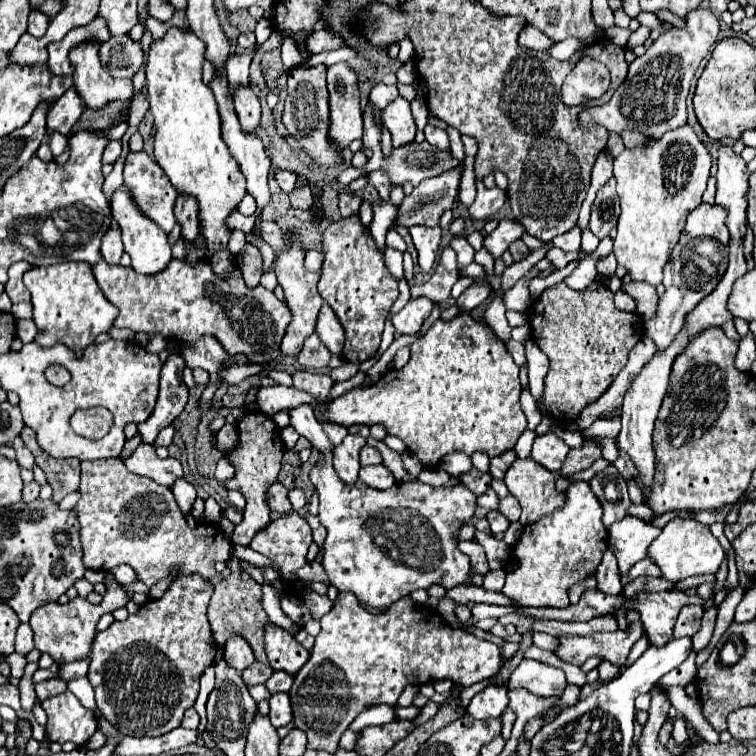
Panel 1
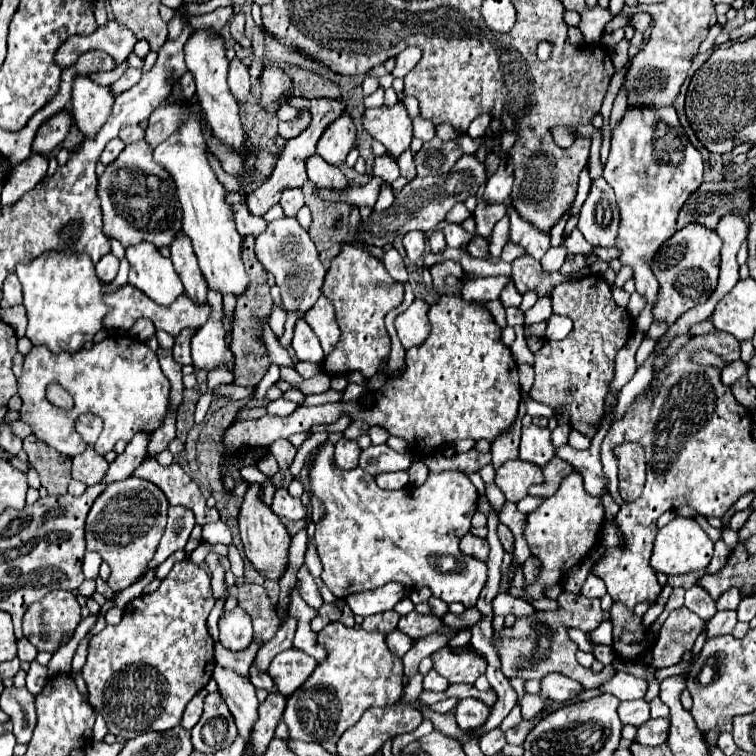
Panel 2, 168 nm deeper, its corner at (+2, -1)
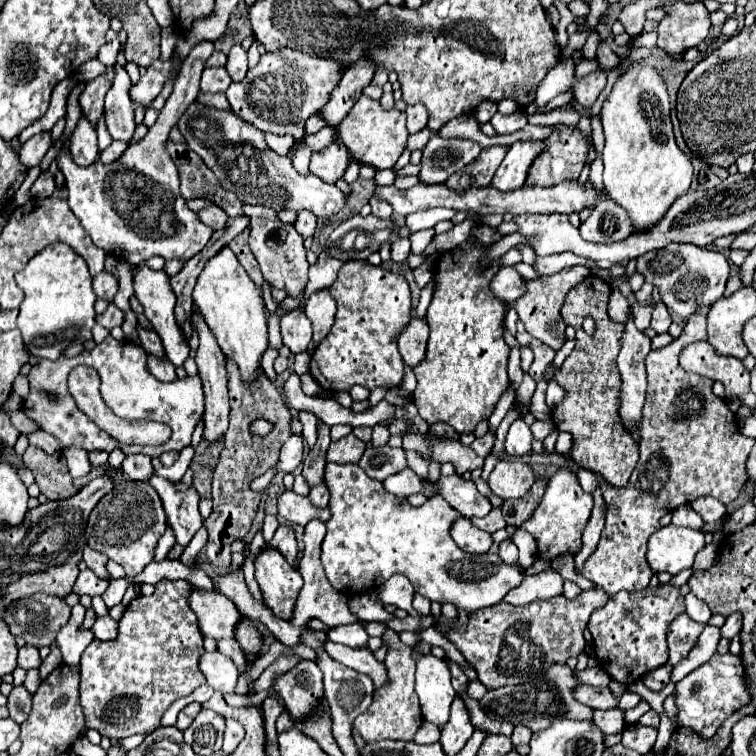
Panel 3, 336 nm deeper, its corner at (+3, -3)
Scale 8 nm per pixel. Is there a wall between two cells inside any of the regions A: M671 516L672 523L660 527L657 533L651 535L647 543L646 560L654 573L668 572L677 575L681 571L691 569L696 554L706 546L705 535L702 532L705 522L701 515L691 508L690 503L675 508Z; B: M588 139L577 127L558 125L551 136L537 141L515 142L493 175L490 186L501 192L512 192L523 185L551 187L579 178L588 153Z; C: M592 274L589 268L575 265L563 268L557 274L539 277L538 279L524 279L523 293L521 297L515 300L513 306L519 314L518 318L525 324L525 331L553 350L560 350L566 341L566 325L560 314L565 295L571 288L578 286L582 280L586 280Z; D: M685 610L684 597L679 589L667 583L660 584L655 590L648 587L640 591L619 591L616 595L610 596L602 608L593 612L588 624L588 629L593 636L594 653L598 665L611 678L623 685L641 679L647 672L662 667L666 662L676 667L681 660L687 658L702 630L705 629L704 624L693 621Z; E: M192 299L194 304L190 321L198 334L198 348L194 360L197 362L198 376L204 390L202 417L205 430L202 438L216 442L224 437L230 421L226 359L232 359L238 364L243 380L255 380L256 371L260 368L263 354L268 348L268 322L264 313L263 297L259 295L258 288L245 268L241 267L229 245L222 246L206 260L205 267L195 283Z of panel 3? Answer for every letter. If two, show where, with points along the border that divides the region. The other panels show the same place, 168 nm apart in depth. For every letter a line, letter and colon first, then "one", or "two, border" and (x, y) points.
A: two, border (671, 523), (686, 526), (701, 531)
B: two, border (543, 140), (541, 151), (529, 164), (524, 184)
C: one
D: two, border (684, 613), (680, 613), (667, 626), (665, 637), (667, 645), (666, 661)
E: two, border (195, 303), (210, 331), (226, 358)

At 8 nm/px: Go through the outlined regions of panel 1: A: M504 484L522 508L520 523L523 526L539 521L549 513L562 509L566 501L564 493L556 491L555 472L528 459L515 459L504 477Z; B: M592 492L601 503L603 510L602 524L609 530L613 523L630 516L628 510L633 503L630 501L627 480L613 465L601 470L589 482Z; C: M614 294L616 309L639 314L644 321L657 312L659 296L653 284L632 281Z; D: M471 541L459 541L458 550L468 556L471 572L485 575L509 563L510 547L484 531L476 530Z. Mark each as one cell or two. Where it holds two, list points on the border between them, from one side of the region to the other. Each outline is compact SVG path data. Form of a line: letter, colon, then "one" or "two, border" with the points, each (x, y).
A: one
B: one
C: two, border (623, 289), (634, 301), (635, 311)
D: two, border (474, 538), (482, 547), (490, 569)

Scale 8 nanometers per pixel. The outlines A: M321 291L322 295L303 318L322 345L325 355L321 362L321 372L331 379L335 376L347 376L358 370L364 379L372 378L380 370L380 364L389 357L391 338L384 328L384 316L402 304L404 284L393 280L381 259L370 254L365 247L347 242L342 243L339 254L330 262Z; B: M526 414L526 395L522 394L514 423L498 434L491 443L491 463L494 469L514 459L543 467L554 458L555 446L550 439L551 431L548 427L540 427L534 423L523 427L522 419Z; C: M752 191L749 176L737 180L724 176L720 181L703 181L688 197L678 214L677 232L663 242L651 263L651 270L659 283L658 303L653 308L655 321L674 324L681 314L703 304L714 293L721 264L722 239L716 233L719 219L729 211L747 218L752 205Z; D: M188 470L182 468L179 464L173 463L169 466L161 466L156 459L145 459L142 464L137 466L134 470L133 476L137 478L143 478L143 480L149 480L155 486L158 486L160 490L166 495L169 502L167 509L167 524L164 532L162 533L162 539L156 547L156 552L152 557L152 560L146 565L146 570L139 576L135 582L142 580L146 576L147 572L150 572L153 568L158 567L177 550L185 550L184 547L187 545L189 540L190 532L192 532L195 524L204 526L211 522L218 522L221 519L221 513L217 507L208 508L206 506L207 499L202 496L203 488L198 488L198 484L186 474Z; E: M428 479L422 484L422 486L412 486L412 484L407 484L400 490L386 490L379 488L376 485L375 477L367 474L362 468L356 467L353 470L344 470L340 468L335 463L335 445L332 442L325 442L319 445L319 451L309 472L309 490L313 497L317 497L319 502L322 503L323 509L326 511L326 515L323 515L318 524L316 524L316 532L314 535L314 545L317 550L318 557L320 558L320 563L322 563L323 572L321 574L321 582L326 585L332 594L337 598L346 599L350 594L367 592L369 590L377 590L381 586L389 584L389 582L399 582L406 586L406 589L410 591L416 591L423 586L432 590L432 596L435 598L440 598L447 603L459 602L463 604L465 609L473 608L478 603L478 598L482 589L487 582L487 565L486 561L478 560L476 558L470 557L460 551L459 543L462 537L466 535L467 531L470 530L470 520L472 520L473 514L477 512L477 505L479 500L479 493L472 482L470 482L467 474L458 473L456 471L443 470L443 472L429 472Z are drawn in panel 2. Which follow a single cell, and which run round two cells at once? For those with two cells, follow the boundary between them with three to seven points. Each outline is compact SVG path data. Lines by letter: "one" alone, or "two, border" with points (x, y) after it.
A: two, border (322, 295), (333, 306), (335, 320), (339, 328), (339, 338), (325, 355)
B: two, border (522, 426), (520, 428), (518, 445), (519, 458)
C: two, border (677, 231), (681, 227), (695, 222), (715, 231)
D: two, border (169, 506), (180, 505), (186, 507), (193, 514), (196, 523)
E: one

